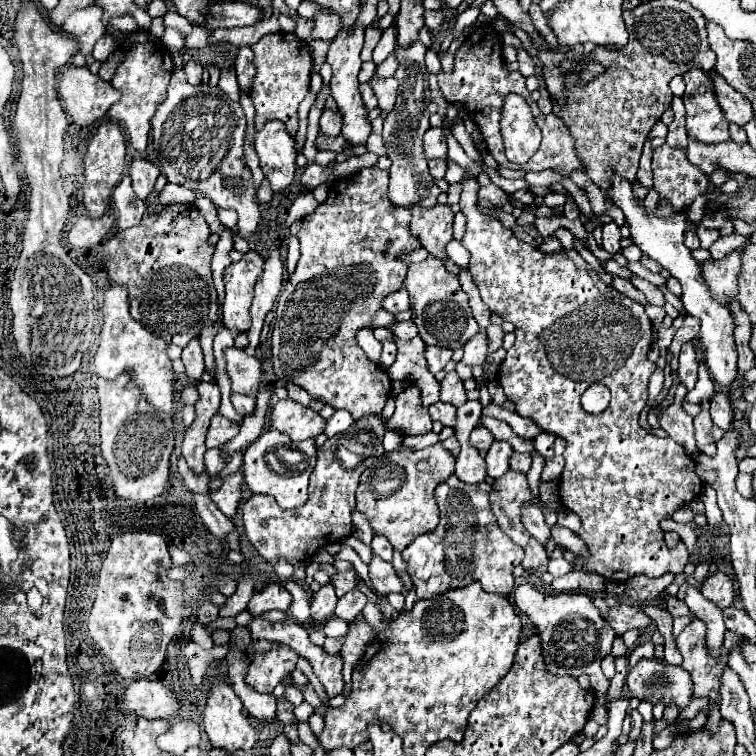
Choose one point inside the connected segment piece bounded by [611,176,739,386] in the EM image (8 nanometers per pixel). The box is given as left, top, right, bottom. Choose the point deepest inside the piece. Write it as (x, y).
(662, 239)

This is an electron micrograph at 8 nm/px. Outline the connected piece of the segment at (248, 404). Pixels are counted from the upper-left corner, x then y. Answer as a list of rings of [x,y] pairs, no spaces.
[[[231,394],[231,404],[235,406],[237,414],[245,416],[245,414],[253,412],[253,408],[255,408],[255,396],[241,396],[241,394]]]

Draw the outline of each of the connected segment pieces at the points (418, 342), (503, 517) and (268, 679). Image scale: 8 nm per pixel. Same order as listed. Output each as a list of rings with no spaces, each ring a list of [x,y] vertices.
[[[421,336],[401,342],[397,344],[397,348],[397,358],[387,368],[391,380],[409,380],[411,386],[417,386],[421,390],[421,404],[425,408],[439,402],[439,382],[427,368],[425,342],[421,340]]]
[[[509,470],[495,480],[491,492],[493,514],[497,516],[501,530],[519,546],[525,546],[529,540],[529,532],[521,524],[521,510],[525,504],[539,504],[539,500],[533,496],[523,472]]]
[[[279,646],[261,652],[251,660],[245,682],[257,692],[271,694],[273,688],[285,678],[285,674],[295,670],[297,658],[297,652],[293,652],[293,648],[289,646]]]

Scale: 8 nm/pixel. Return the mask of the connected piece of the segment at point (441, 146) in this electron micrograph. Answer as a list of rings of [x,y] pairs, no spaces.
[[[429,128],[423,136],[423,148],[427,160],[447,160],[447,142],[441,128]]]

